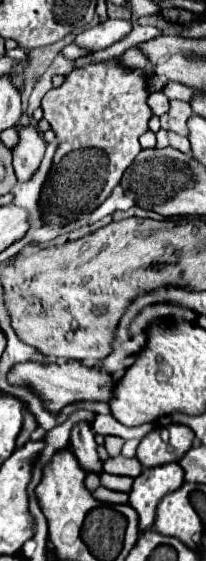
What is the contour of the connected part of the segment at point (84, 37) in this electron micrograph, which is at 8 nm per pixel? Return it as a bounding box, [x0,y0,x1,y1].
[75,19,133,51]

